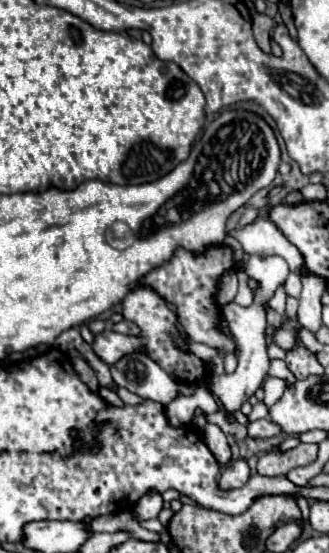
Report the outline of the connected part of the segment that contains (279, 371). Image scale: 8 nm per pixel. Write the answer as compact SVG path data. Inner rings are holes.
M274 359L274 361L272 361L272 365L270 365L270 375L284 379L288 385L292 385L292 383L296 381L294 375L290 373L290 369L286 367L286 361L282 361L282 359Z

